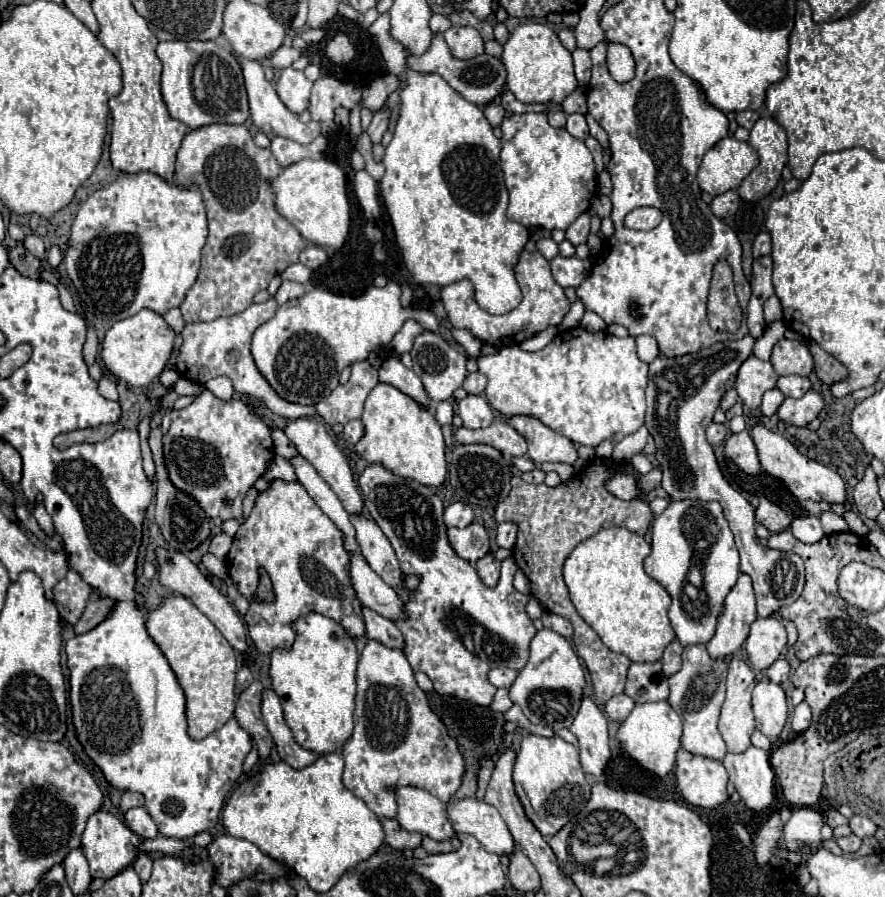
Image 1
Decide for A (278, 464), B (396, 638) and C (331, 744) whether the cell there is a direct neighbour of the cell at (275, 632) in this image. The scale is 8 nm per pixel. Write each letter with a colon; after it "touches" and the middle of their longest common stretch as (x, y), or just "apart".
A: touches (283, 479)
B: touches (364, 621)
C: touches (307, 615)

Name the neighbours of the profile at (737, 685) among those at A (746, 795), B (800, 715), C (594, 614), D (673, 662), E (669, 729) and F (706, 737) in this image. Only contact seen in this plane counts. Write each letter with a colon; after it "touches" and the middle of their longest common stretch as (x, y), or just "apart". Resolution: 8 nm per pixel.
A: touches (739, 753)
B: apart
C: apart
D: apart
E: apart
F: touches (721, 707)

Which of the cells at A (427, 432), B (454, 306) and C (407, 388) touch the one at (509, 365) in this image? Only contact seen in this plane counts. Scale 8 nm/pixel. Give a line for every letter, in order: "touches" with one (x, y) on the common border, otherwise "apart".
A: apart
B: touches (509, 345)
C: apart

